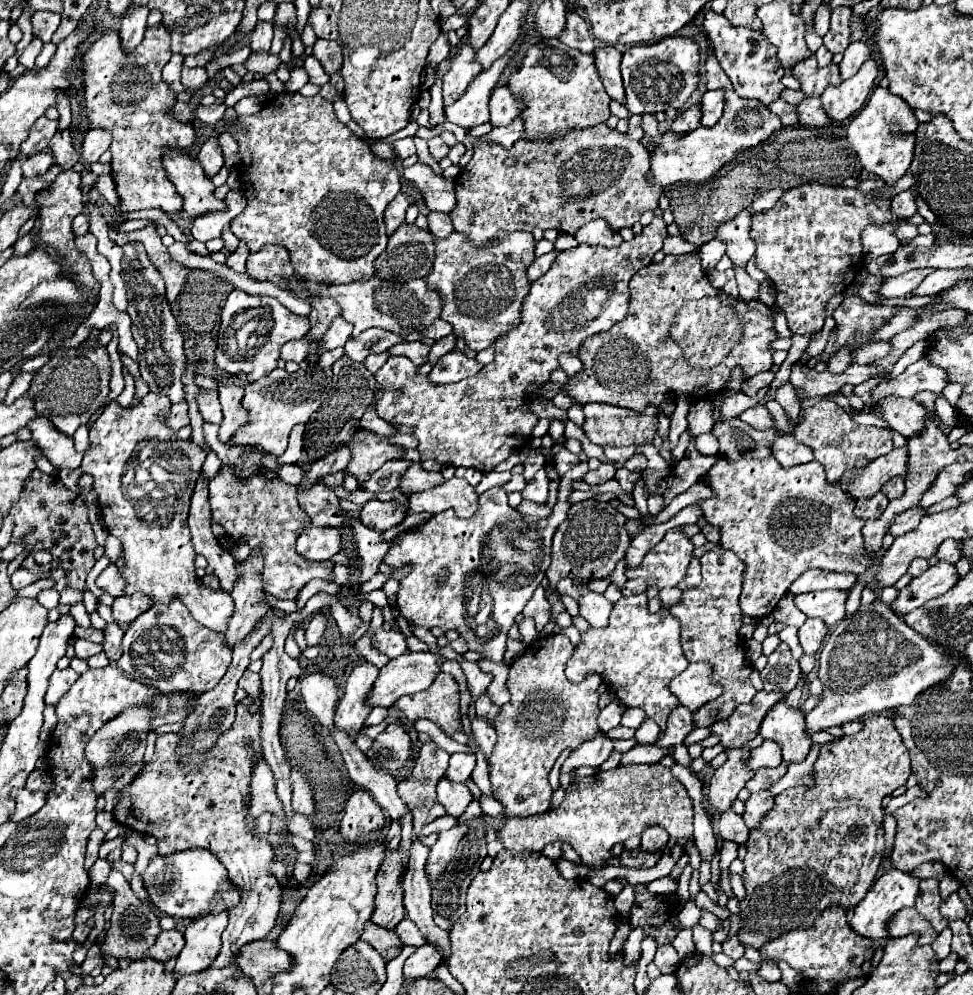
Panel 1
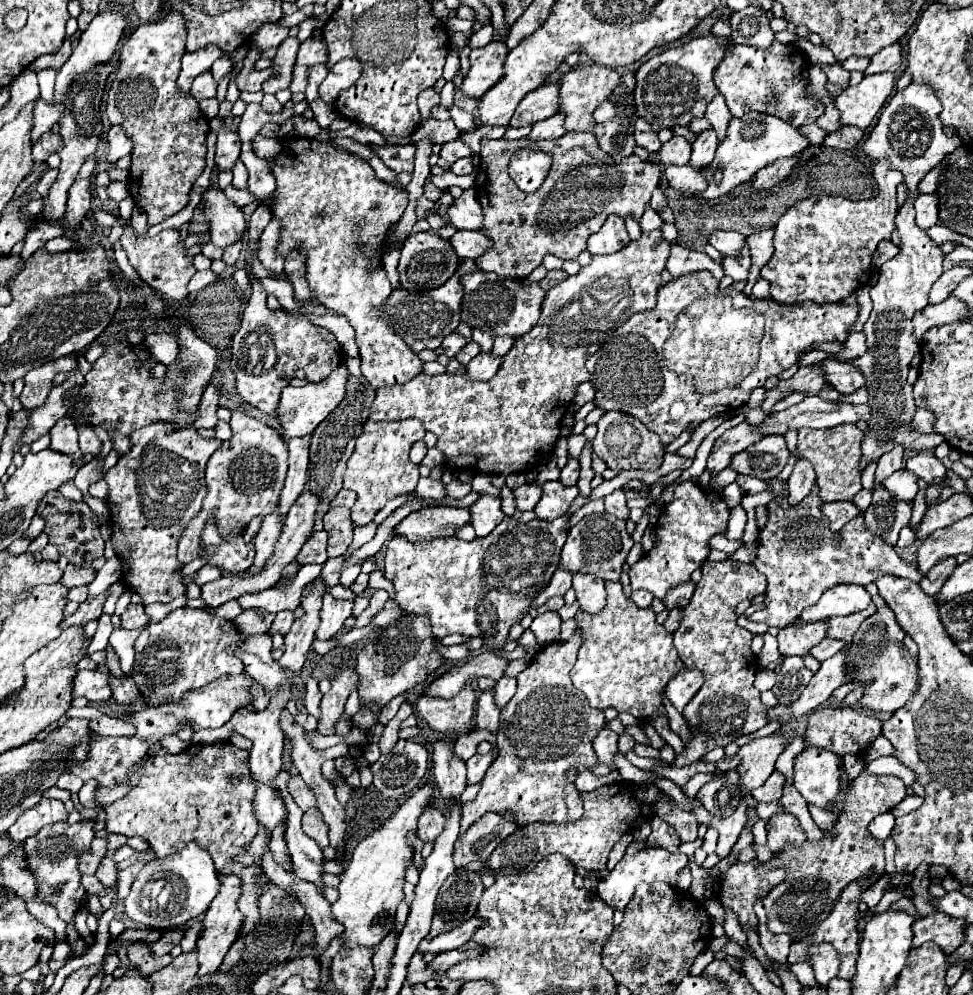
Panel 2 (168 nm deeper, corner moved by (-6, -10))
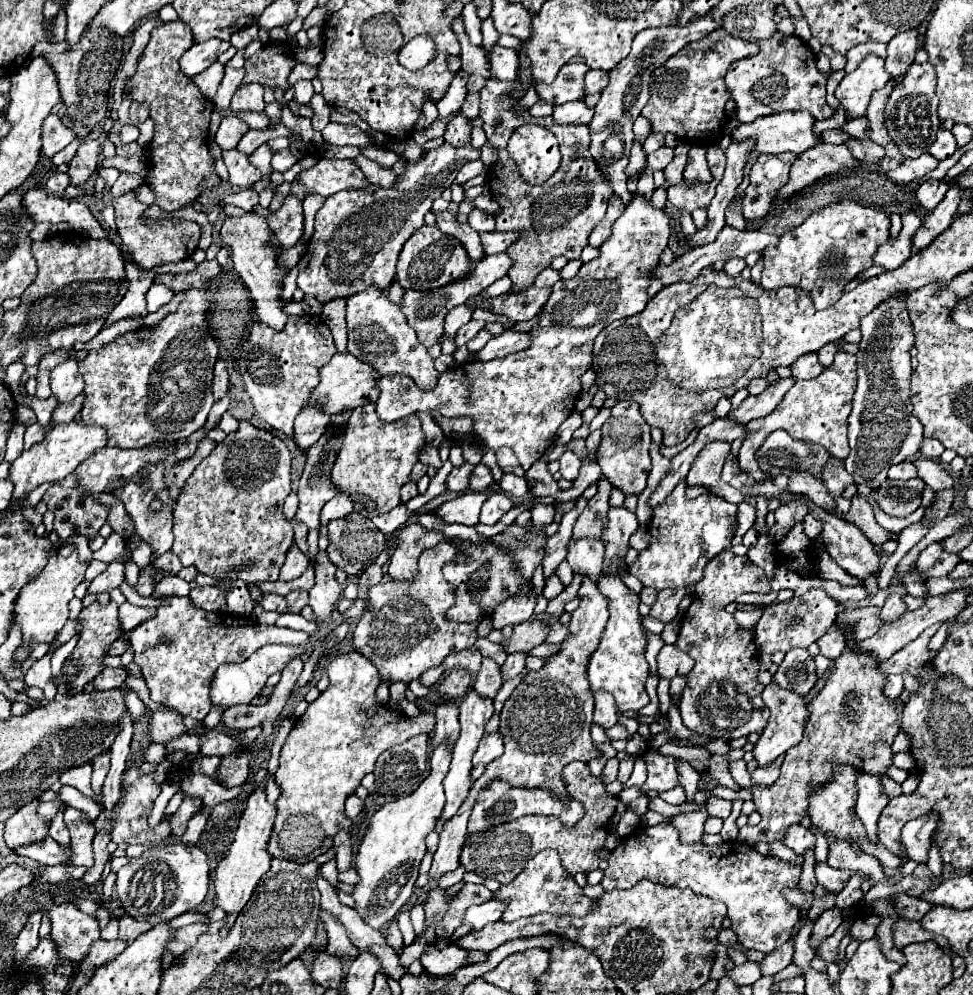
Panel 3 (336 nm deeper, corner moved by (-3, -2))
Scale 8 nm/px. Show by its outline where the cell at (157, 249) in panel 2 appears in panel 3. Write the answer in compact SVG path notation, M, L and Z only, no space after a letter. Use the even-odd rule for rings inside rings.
M132 192L114 198L114 208L116 208L116 224L118 224L118 234L130 252L132 262L142 268L142 270L152 270L156 266L168 264L168 262L180 262L184 258L190 258L194 250L198 248L200 240L200 226L190 220L142 220L142 212L146 210L146 204L138 202Z

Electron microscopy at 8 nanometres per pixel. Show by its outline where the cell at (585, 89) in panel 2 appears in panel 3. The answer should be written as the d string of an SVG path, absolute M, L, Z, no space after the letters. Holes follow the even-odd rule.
M588 70L586 72L586 80L584 80L584 94L596 94L606 86L608 80L608 72L604 70Z

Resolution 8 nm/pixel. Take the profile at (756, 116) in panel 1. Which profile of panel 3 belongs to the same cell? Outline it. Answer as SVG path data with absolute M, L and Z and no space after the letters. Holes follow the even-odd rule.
M778 112L770 116L758 116L750 124L740 124L734 128L734 142L744 142L744 140L754 140L754 148L750 156L760 156L760 154L782 154L782 152L804 152L816 144L816 138L812 134L814 118L812 116L796 116L796 112Z

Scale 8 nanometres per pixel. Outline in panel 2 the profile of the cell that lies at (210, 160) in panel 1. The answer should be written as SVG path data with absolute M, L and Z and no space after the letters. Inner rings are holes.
M217 118L211 120L211 130L217 132L217 150L215 150L215 164L221 170L231 170L235 160L241 154L241 142L239 134L233 126L227 126L219 122Z

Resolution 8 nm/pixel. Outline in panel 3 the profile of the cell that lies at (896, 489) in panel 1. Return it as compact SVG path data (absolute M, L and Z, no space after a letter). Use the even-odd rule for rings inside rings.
M910 460L888 468L888 478L890 480L910 480L914 476L916 476L916 466Z

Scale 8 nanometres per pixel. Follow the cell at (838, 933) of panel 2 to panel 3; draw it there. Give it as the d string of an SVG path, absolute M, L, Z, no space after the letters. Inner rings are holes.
M858 772L856 790L858 790L856 816L862 820L866 828L868 842L878 844L878 818L884 806L888 804L888 798L884 796L884 792L880 792L880 780L866 772Z

